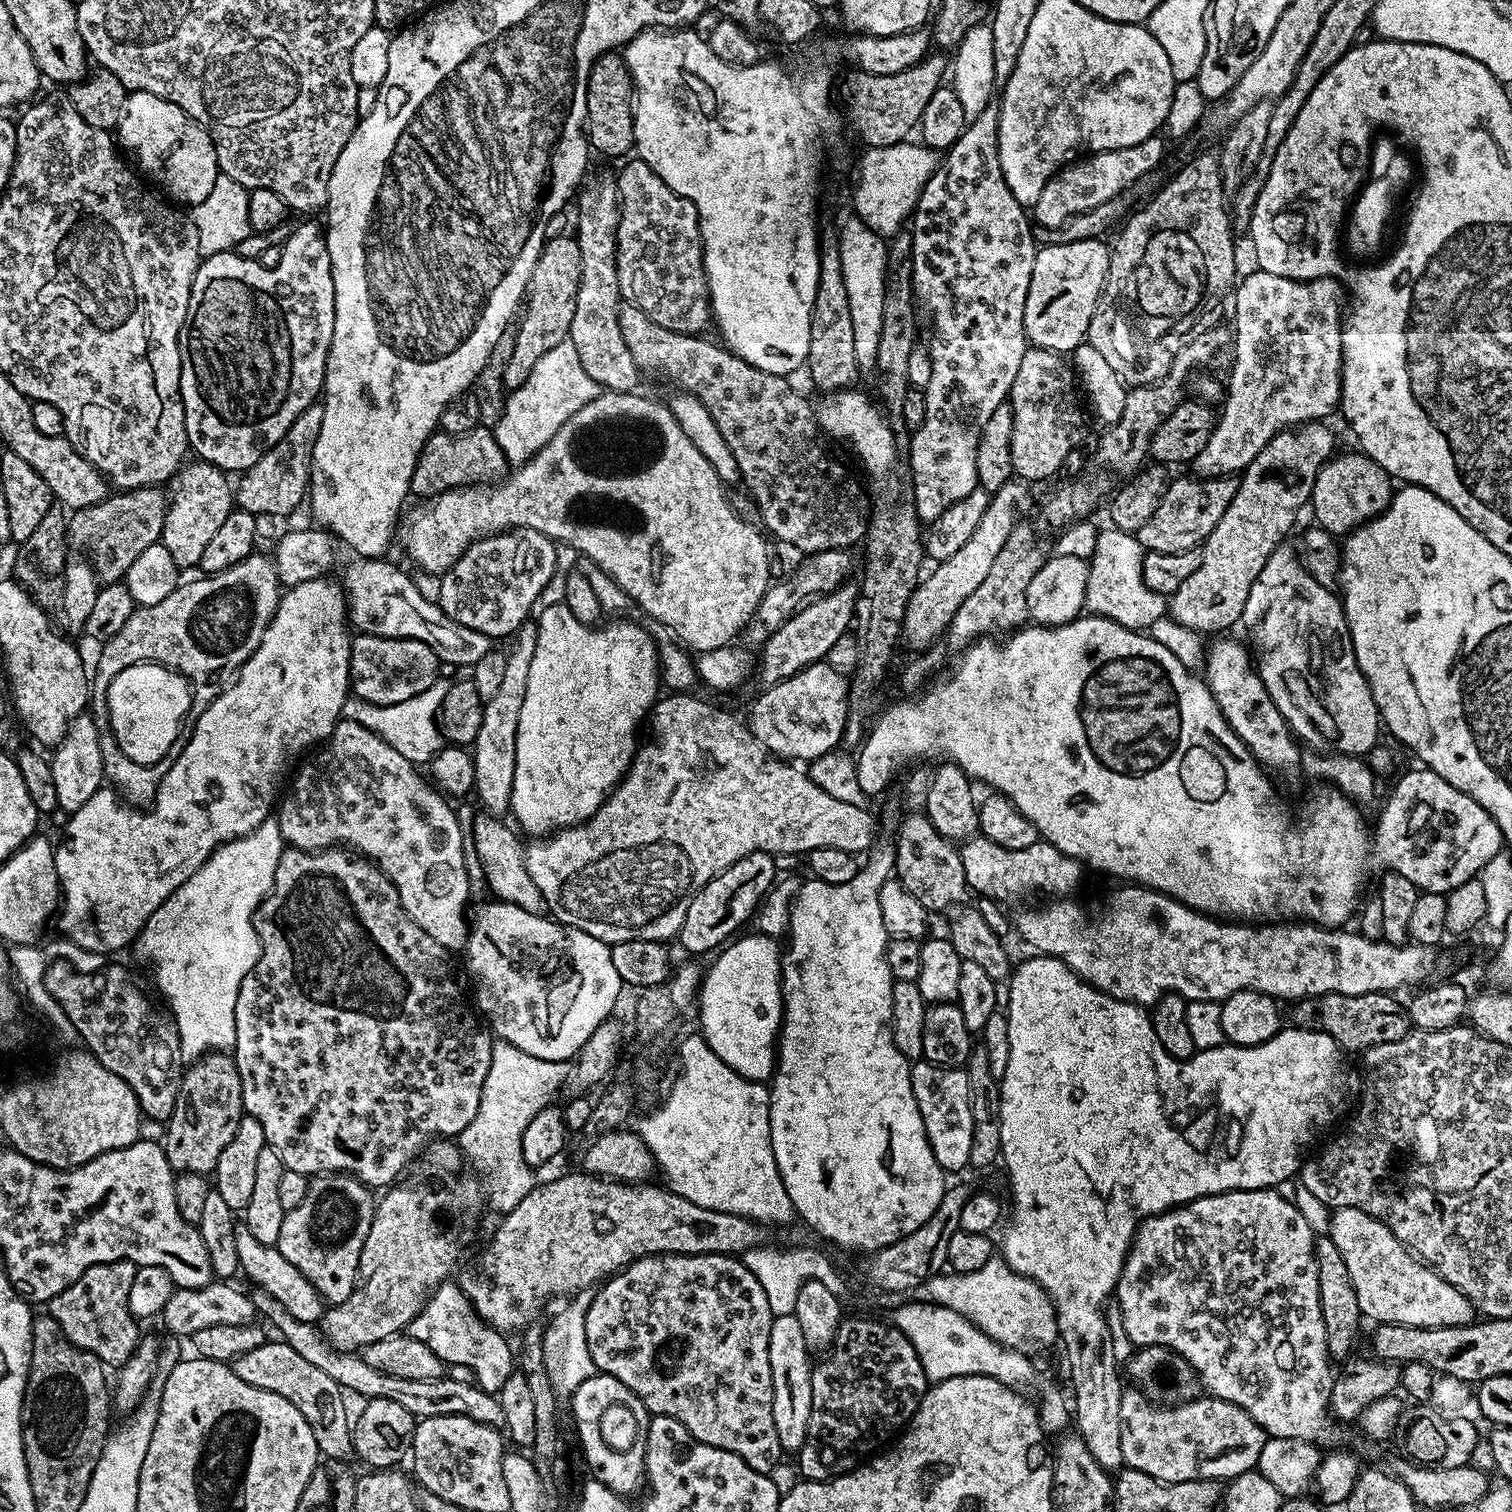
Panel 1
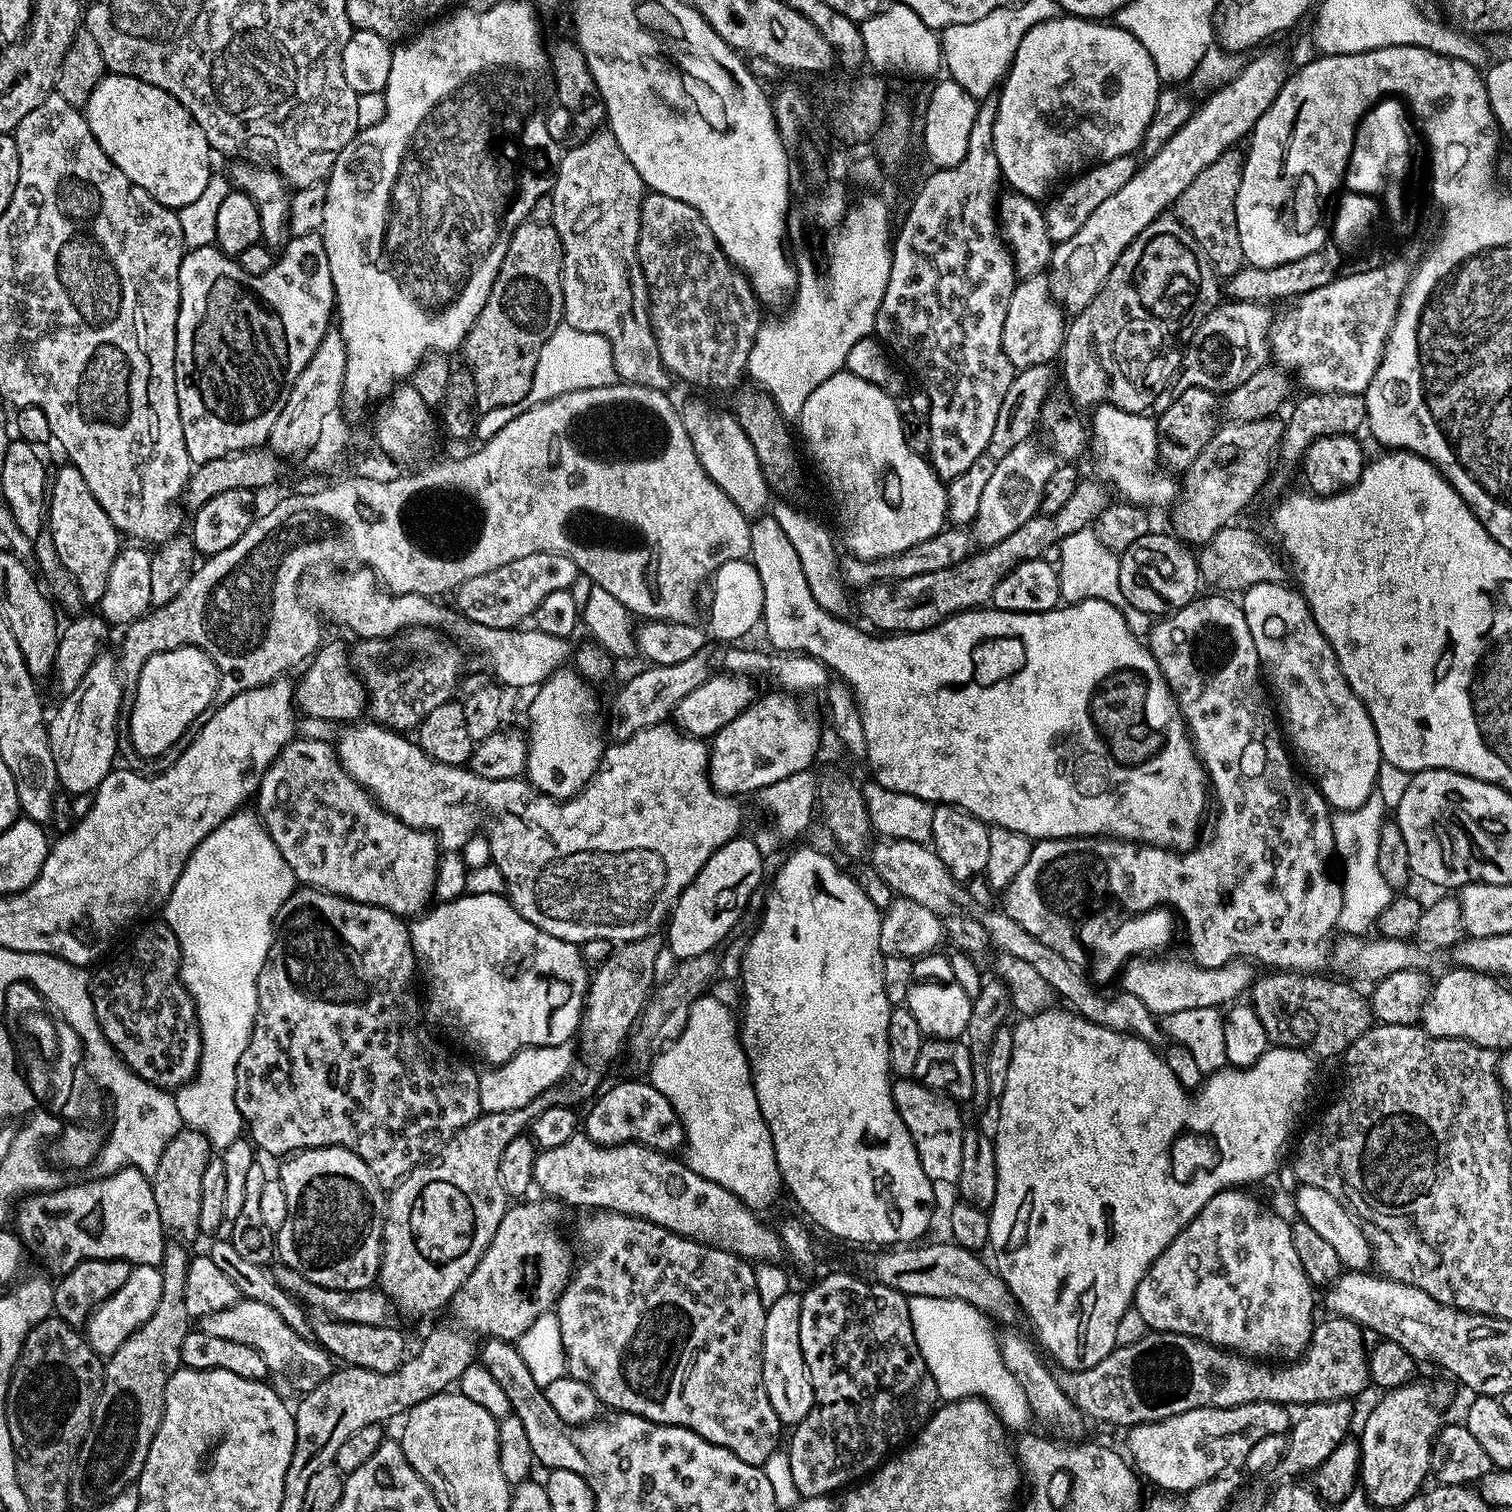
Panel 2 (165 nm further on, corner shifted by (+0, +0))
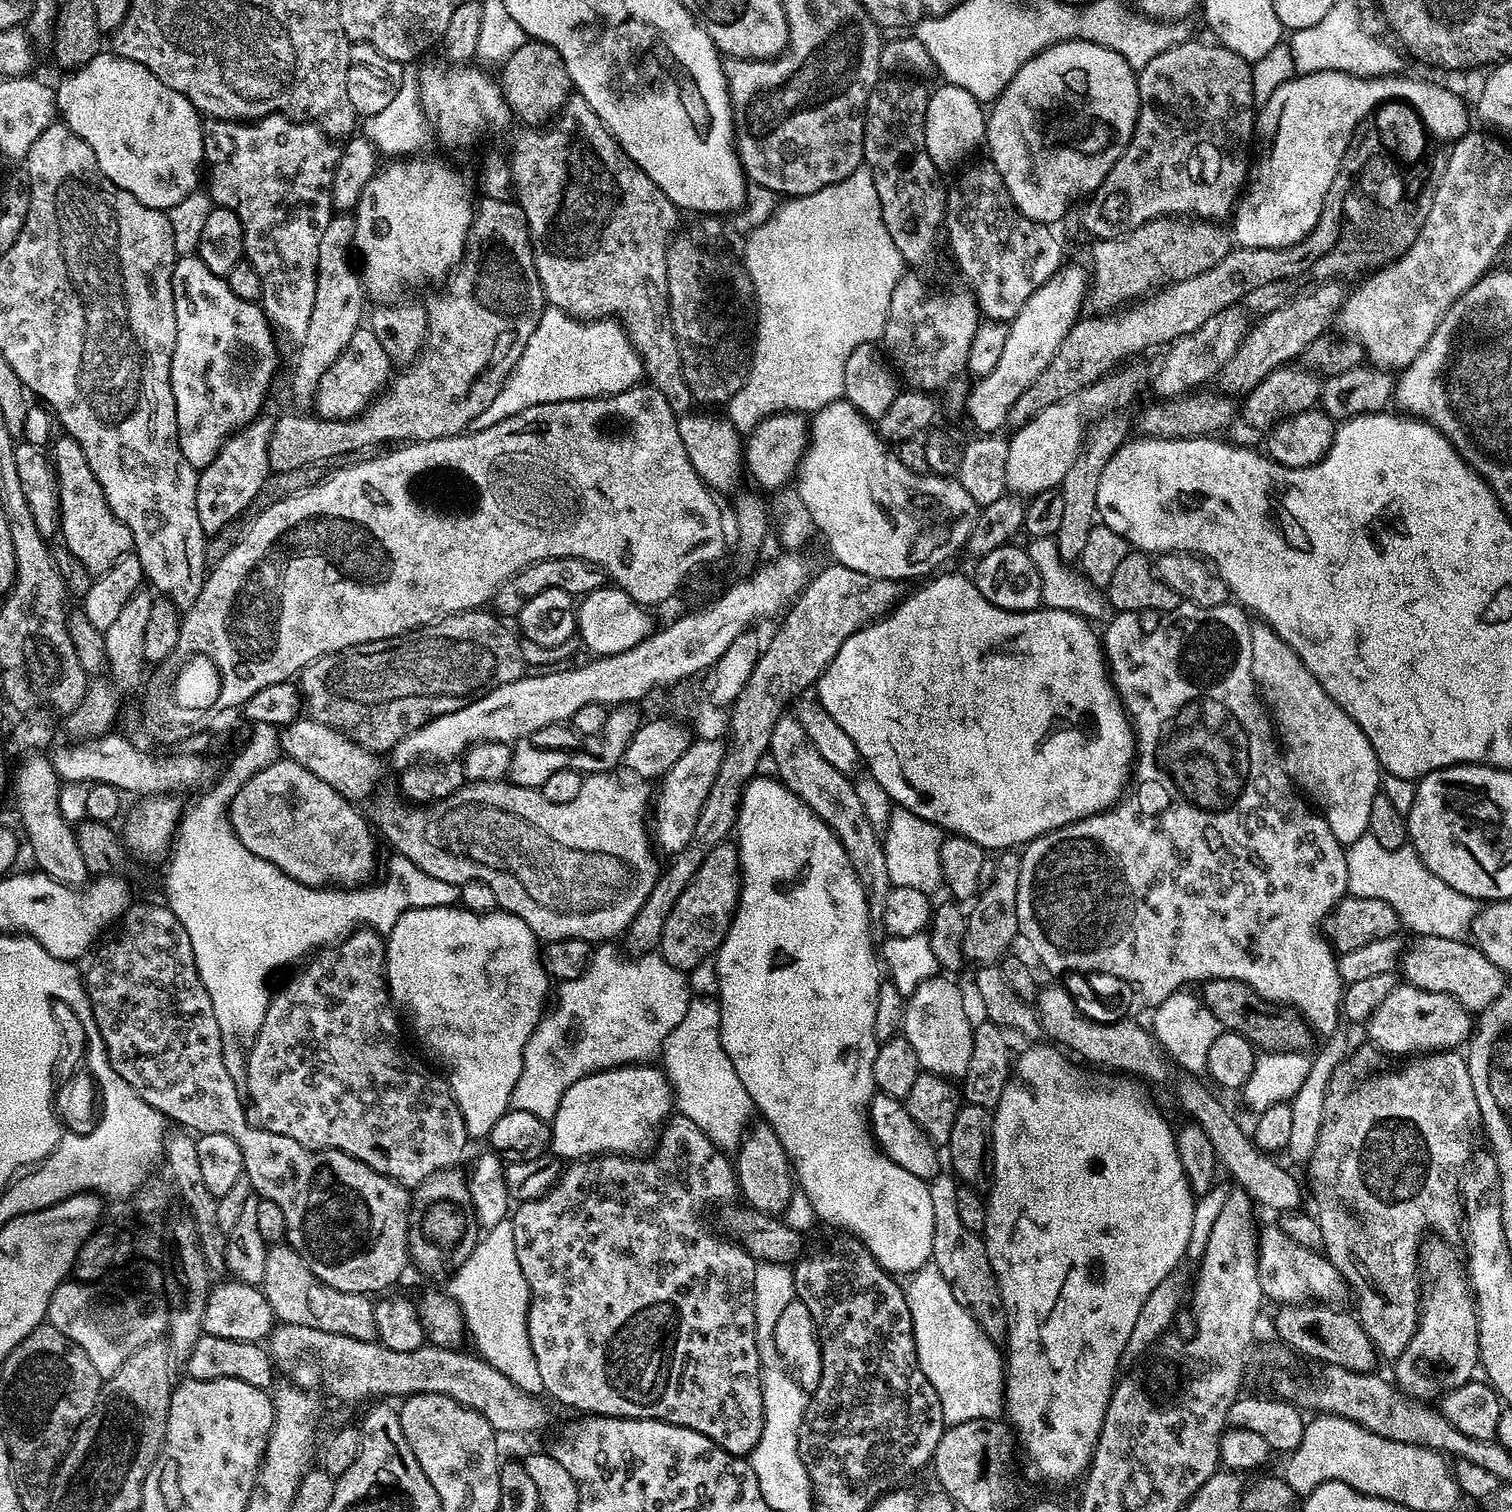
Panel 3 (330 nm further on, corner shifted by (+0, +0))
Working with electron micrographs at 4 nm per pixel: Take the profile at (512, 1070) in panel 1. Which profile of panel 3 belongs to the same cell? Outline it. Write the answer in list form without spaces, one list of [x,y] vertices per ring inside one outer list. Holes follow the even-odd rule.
[[[612,942],[601,943],[597,947],[600,949],[591,953],[588,969],[578,978],[563,981],[557,987],[560,988],[557,992],[555,989],[550,1011],[540,1020],[524,1047],[522,1074],[518,1074],[518,1082],[514,1082],[511,1107],[538,1114],[538,1118],[551,1122],[556,1117],[566,1090],[574,1086],[574,1082],[589,1076],[591,1072],[655,1061],[652,1059],[655,1056],[657,1059],[663,1053],[670,1030],[674,1030],[674,1026],[678,1026],[678,1022],[686,1018],[690,999],[687,975],[678,968],[672,968],[670,962],[666,962],[658,954],[627,960],[620,956],[614,945]]]

